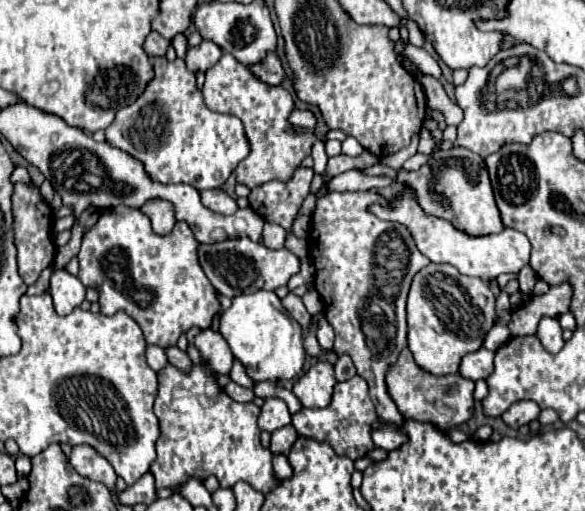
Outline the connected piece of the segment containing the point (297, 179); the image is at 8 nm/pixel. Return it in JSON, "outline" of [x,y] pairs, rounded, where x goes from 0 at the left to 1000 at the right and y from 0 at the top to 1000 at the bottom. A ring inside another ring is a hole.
{"outline":[[[509,325],[492,356],[455,356],[455,360],[448,360],[448,364],[431,368],[431,376],[427,376],[427,384],[424,384],[427,407],[431,407],[434,415],[441,415],[455,434],[468,434],[468,438],[475,438],[475,442],[482,442],[482,446],[489,450],[489,477],[485,477],[485,481],[489,481],[496,493],[503,493],[506,501],[523,501],[523,497],[526,497],[526,477],[523,477],[523,470],[506,466],[506,462],[499,458],[499,438],[503,438],[503,431],[506,431],[506,423],[509,423],[509,415],[513,415],[513,403],[516,403],[520,387],[530,380],[533,344],[537,344],[533,329]]]}

